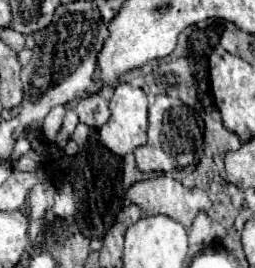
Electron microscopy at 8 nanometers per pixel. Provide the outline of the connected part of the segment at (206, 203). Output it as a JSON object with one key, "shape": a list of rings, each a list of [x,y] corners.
{"shape":[[[165,175],[133,183],[127,189],[127,197],[129,197],[131,203],[135,203],[143,209],[143,215],[169,215],[171,219],[179,221],[185,229],[191,227],[191,223],[193,223],[193,219],[199,211],[207,211],[211,207],[211,199],[203,189],[199,189],[199,187],[187,189],[179,181],[175,181],[171,177],[165,177]]]}

